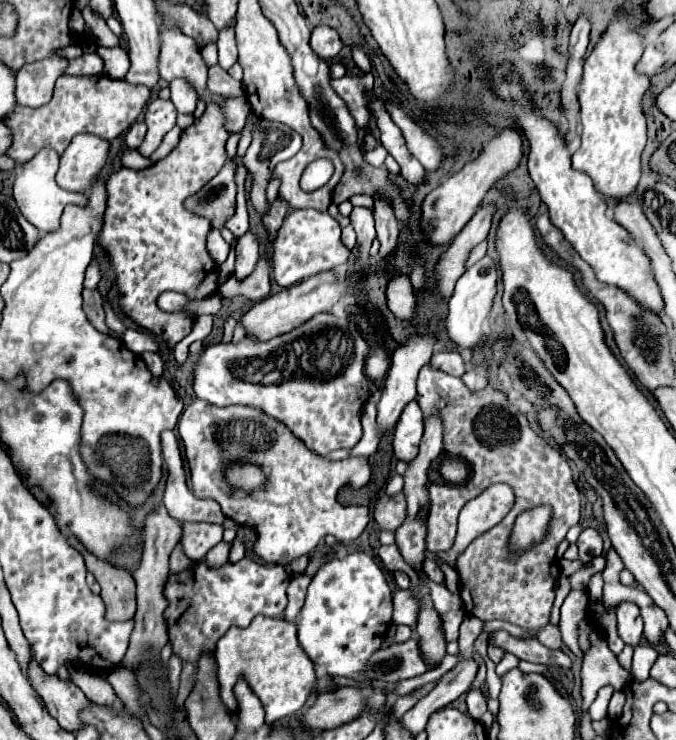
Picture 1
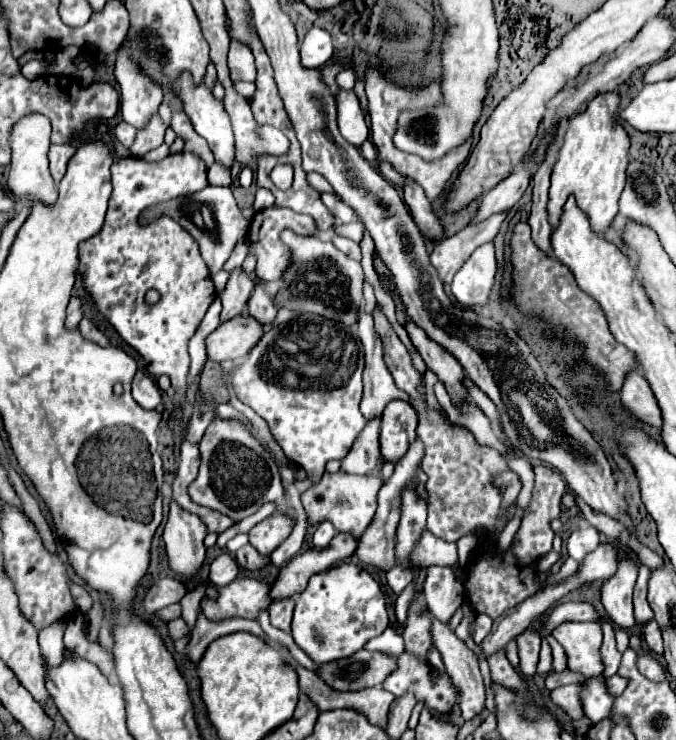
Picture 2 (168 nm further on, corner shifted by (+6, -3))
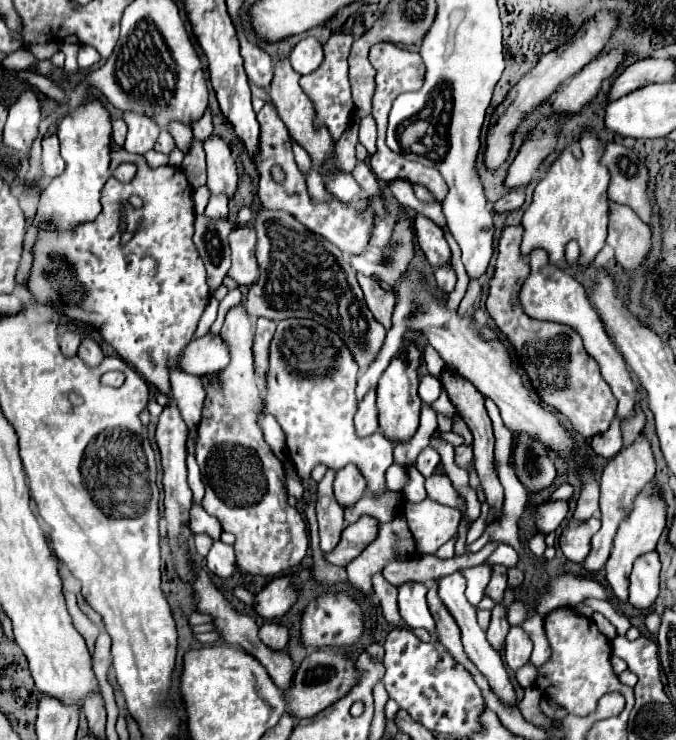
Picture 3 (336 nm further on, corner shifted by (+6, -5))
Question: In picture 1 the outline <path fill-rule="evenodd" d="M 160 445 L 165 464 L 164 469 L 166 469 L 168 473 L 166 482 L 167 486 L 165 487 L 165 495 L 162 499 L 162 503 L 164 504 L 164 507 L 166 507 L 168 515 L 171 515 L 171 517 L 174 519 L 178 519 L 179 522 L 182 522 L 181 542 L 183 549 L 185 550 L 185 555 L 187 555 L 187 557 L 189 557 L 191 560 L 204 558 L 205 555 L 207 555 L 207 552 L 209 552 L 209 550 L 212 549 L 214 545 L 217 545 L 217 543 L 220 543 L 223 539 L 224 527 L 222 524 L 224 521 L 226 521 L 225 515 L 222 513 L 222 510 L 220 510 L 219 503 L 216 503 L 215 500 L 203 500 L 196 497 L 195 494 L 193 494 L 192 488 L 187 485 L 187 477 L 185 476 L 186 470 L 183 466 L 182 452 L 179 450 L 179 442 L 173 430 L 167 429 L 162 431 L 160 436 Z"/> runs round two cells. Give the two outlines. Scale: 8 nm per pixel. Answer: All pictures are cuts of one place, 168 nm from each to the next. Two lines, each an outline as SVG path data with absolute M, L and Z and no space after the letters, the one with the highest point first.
M173 430L162 431L160 436L160 445L162 450L162 457L167 471L167 482L164 491L162 503L166 507L168 515L172 518L178 519L179 522L191 521L198 522L204 521L206 523L216 523L222 525L226 521L225 515L220 510L219 503L215 500L203 500L193 494L192 488L187 485L186 470L183 464L182 452L179 450L179 442Z
M204 521L182 522L182 545L185 555L191 560L204 558L210 549L223 539L224 527Z

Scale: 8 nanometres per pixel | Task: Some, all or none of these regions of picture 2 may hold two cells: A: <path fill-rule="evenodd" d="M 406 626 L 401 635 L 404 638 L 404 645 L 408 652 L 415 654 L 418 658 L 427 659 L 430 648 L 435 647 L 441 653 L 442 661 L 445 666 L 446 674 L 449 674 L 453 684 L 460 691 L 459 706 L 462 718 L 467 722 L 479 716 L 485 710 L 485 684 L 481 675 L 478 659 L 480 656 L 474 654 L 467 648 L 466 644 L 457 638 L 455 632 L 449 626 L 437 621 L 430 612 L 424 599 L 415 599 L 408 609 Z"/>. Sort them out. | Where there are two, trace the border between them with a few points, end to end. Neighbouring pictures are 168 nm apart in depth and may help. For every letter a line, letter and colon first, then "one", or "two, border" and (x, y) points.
A: two, border (427, 611), (425, 610), (423, 613), (430, 618), (429, 635), (433, 646)

